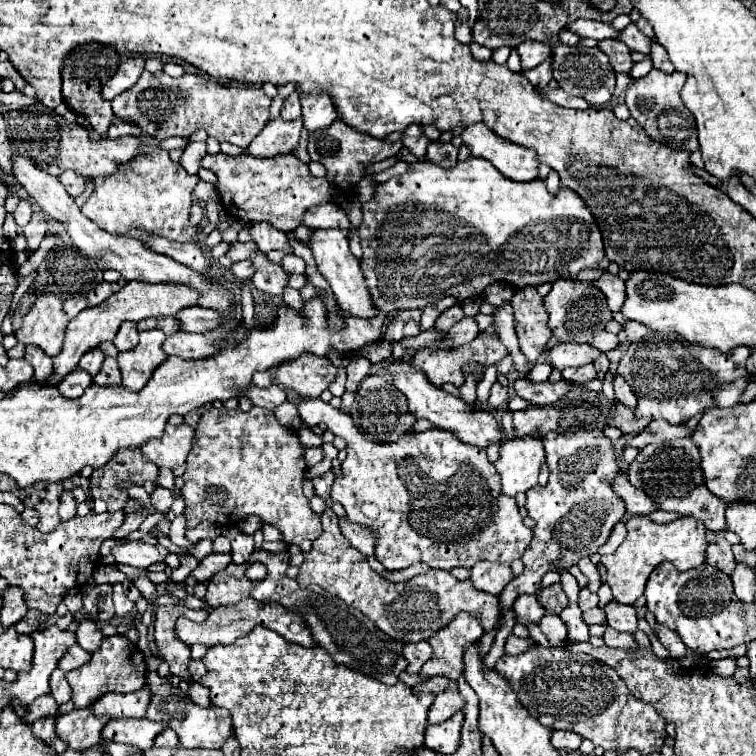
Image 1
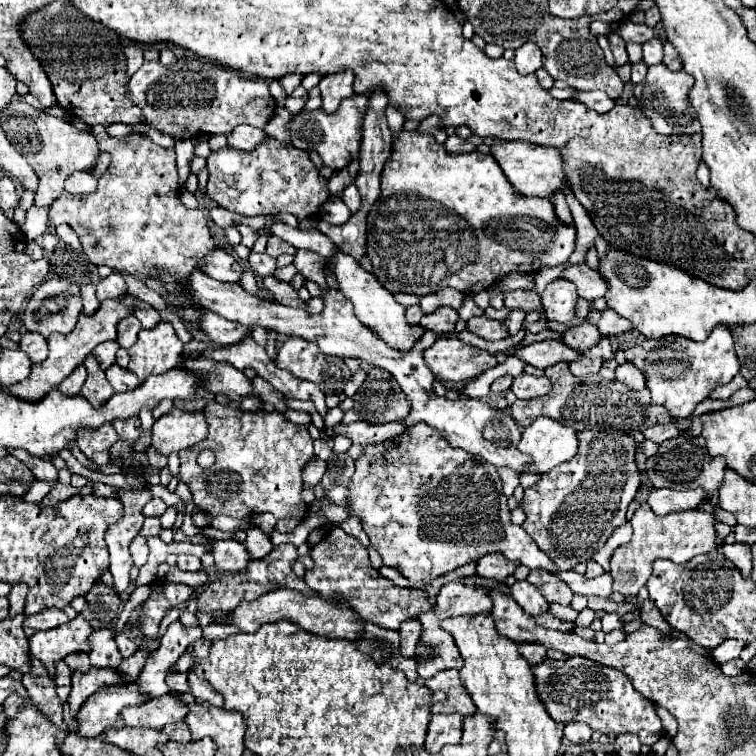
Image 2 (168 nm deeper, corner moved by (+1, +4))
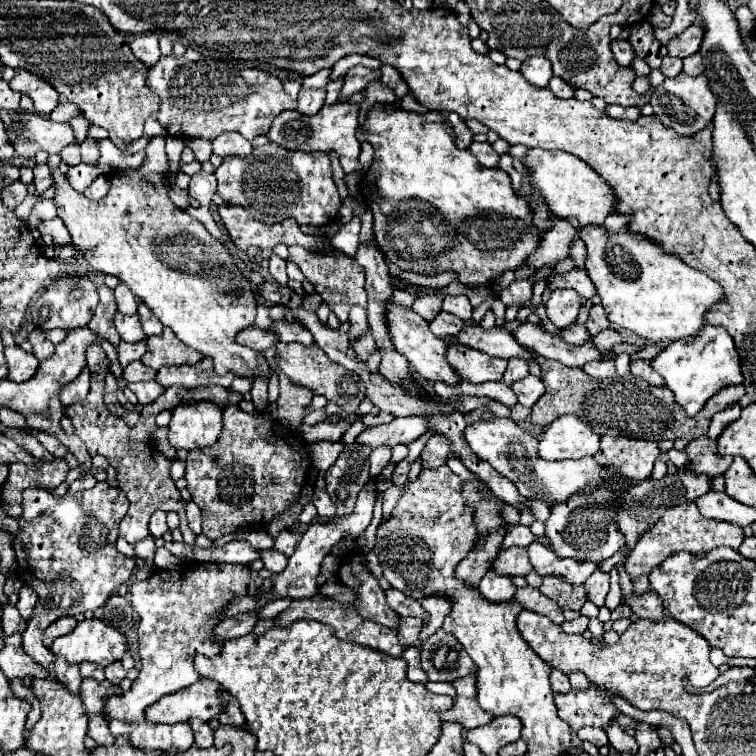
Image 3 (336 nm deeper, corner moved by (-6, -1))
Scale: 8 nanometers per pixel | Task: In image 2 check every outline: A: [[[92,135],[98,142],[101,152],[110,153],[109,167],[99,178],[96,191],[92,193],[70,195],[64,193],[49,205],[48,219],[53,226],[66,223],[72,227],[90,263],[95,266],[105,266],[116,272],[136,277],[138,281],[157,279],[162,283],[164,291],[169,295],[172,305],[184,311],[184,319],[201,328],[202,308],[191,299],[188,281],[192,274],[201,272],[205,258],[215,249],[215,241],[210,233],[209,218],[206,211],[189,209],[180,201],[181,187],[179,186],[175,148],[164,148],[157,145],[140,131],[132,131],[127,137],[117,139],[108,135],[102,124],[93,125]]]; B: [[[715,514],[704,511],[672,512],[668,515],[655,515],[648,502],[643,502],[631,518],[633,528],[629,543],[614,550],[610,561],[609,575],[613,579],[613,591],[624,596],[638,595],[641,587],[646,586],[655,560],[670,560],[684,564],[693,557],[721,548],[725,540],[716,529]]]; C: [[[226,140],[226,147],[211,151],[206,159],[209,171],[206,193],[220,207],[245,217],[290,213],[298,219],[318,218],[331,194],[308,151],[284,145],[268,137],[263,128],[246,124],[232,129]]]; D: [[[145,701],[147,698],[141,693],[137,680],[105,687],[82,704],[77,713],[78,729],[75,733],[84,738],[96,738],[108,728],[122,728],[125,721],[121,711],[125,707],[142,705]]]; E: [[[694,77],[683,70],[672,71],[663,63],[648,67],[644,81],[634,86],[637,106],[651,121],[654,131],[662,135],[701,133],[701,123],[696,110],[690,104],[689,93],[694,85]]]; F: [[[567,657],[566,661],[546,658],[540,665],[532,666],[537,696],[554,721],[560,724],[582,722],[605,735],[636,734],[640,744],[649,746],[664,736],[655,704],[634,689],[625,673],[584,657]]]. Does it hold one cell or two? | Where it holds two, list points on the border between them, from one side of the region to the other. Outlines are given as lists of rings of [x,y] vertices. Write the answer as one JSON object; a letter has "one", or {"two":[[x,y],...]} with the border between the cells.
{"A":"one","B":"one","C":{"two":[[267,136],[262,142],[249,150],[239,150],[227,146]]},"D":"one","E":"one","F":"one"}

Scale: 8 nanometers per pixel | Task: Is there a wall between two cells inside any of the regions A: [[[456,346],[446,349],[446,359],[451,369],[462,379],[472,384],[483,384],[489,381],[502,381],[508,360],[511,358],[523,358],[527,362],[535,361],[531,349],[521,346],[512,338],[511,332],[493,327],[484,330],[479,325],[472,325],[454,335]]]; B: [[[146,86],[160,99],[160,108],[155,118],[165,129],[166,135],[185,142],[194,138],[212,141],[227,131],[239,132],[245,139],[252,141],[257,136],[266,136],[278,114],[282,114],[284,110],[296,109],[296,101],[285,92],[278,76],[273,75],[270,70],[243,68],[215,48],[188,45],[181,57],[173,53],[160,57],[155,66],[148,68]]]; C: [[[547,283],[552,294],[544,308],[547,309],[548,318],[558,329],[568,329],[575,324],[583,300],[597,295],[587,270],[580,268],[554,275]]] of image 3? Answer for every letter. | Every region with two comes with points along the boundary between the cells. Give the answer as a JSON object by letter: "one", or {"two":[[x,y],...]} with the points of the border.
{"A":{"two":[[457,344],[474,347],[492,356],[503,357],[507,360]]},"B":"one","C":{"two":[[551,290],[556,287],[572,288],[582,300]]}}

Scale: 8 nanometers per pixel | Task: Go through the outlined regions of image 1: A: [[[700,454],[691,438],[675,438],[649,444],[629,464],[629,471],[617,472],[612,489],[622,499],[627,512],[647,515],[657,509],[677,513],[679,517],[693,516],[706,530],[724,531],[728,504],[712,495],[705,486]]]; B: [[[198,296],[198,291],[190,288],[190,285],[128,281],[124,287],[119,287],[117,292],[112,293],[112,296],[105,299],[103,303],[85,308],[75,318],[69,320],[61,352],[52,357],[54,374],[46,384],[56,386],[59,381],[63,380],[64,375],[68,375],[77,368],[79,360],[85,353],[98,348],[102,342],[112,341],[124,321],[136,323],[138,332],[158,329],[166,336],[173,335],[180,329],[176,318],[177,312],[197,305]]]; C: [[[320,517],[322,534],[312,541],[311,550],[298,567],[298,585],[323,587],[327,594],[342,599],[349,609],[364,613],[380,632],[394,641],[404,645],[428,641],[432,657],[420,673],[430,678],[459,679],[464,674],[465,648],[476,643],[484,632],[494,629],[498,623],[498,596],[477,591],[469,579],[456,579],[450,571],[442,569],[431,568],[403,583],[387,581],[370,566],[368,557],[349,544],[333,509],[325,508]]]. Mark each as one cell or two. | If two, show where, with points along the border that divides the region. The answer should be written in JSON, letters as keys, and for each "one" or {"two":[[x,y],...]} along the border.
{"A":{"two":[[627,474],[626,477],[639,487],[658,508]]},"B":{"two":[[175,316],[148,316],[138,324]]},"C":{"two":[[484,631],[480,622],[474,616],[467,612],[460,612],[427,640]]}}

